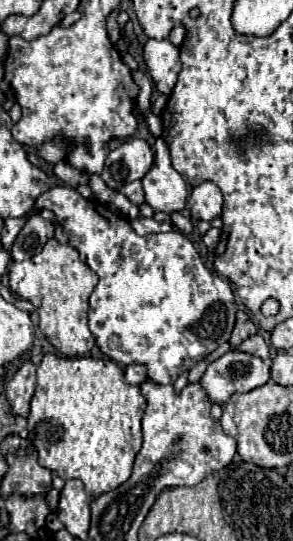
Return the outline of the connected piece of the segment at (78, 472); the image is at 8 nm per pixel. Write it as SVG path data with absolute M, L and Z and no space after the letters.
M45 354L37 368L37 388L31 400L31 412L27 418L29 440L35 444L43 466L53 470L63 480L79 478L85 484L89 496L99 496L119 488L129 480L133 460L141 448L141 418L145 412L145 396L139 386L123 380L123 370L109 358L63 358Z

